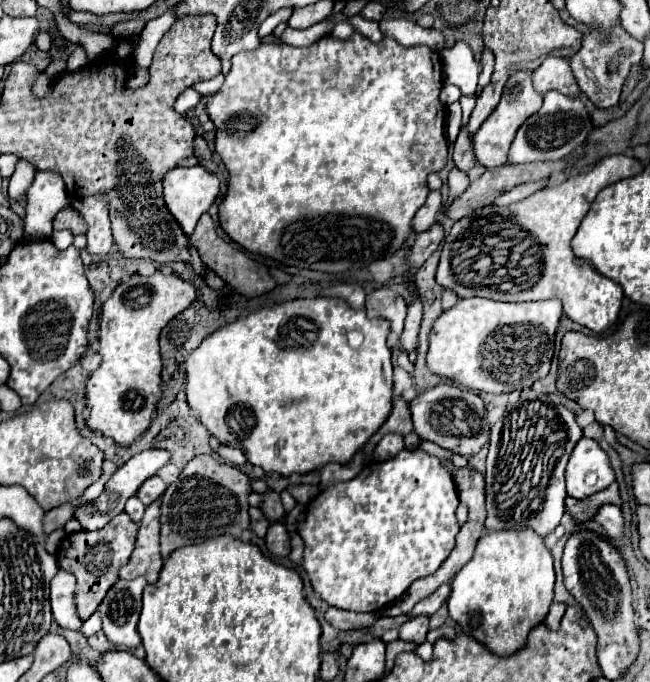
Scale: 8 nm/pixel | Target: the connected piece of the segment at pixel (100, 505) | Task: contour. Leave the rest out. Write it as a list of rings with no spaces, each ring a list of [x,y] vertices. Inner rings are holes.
[[[145,450],[145,452],[137,454],[137,456],[133,456],[129,462],[125,462],[125,464],[107,480],[105,490],[103,490],[101,496],[97,496],[93,502],[75,502],[75,504],[73,504],[73,506],[75,506],[73,518],[79,520],[81,530],[85,530],[85,532],[99,530],[99,528],[103,528],[107,522],[111,522],[117,514],[121,514],[123,508],[125,508],[125,502],[127,502],[133,494],[137,494],[137,490],[141,488],[141,484],[143,484],[147,478],[151,478],[153,474],[157,474],[157,470],[163,468],[163,466],[169,462],[169,458],[171,458],[171,454],[165,452],[165,450]]]

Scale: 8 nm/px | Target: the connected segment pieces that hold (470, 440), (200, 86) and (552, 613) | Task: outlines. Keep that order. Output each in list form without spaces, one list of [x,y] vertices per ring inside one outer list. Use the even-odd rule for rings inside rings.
[[[439,384],[431,390],[425,390],[411,402],[413,426],[417,436],[467,458],[475,456],[489,440],[489,424],[485,420],[485,412],[487,410],[479,394],[455,384]]]
[[[223,74],[211,78],[211,80],[201,80],[201,82],[195,82],[191,88],[195,88],[201,96],[211,96],[213,92],[217,92],[223,84]]]
[[[553,604],[551,606],[551,610],[549,610],[549,614],[547,614],[547,618],[545,618],[545,624],[547,624],[547,628],[559,628],[559,622],[561,622],[561,618],[563,618],[563,614],[565,614],[565,604]]]

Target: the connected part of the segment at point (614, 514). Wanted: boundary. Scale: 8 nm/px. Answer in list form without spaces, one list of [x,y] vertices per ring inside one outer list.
[[[603,504],[593,516],[593,520],[603,527],[606,534],[616,541],[620,541],[624,531],[624,520],[619,506]]]

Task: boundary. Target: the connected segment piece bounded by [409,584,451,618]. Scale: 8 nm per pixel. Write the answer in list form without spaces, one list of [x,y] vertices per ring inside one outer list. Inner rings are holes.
[[[443,584],[443,588],[437,588],[431,596],[427,596],[419,604],[415,604],[409,616],[415,618],[415,616],[431,616],[431,614],[435,614],[441,608],[441,604],[447,600],[449,592],[451,592],[451,586],[449,584]]]

